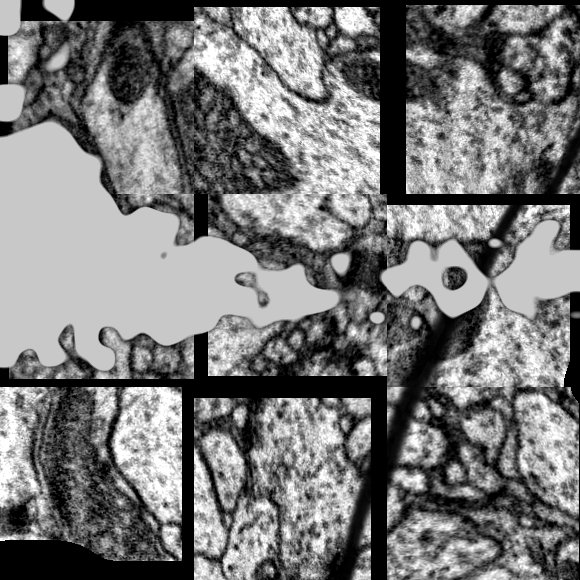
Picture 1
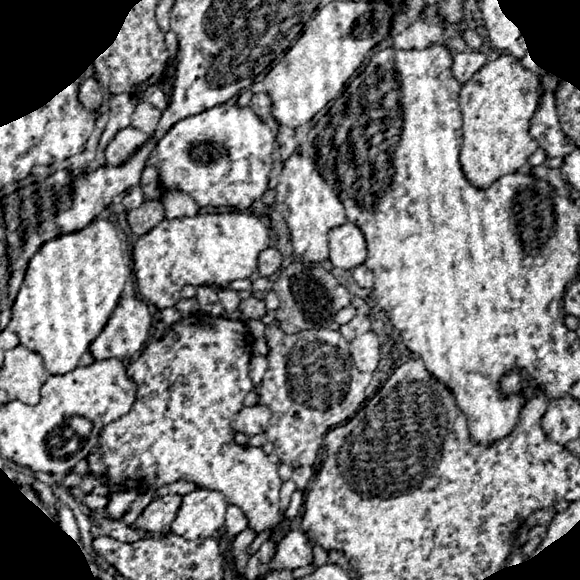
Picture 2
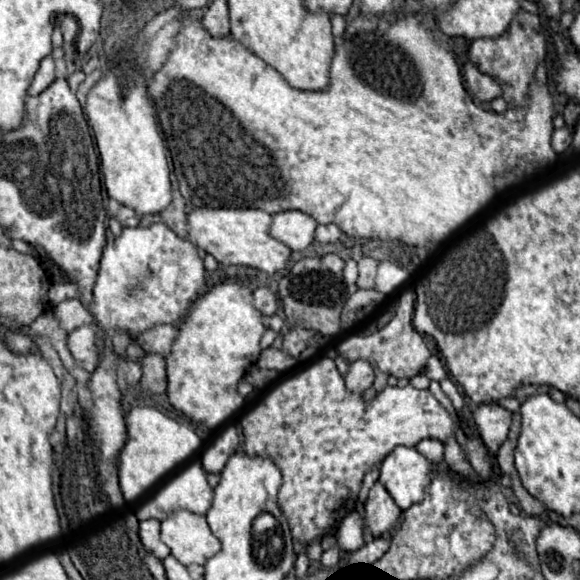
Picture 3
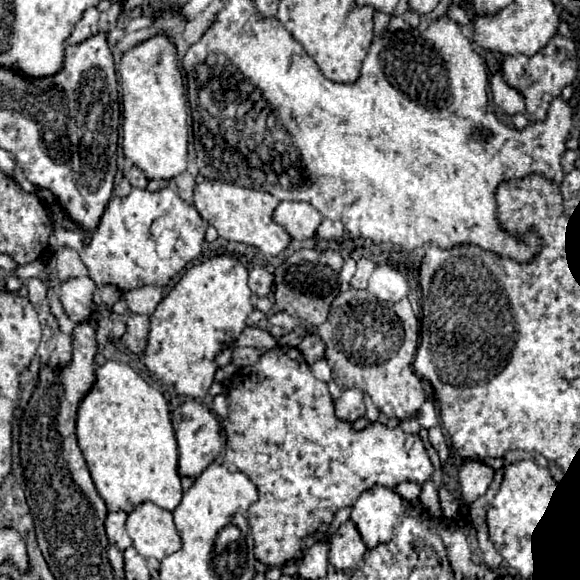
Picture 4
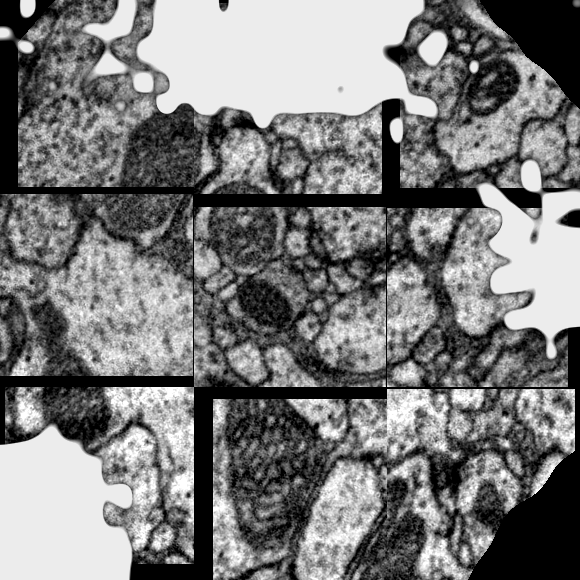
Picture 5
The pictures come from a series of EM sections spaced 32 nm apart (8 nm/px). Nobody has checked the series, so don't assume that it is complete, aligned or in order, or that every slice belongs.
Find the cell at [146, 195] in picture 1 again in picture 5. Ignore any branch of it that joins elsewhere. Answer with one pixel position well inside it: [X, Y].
[386, 479]

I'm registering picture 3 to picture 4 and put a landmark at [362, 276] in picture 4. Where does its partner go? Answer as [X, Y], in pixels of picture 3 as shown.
[366, 276]

